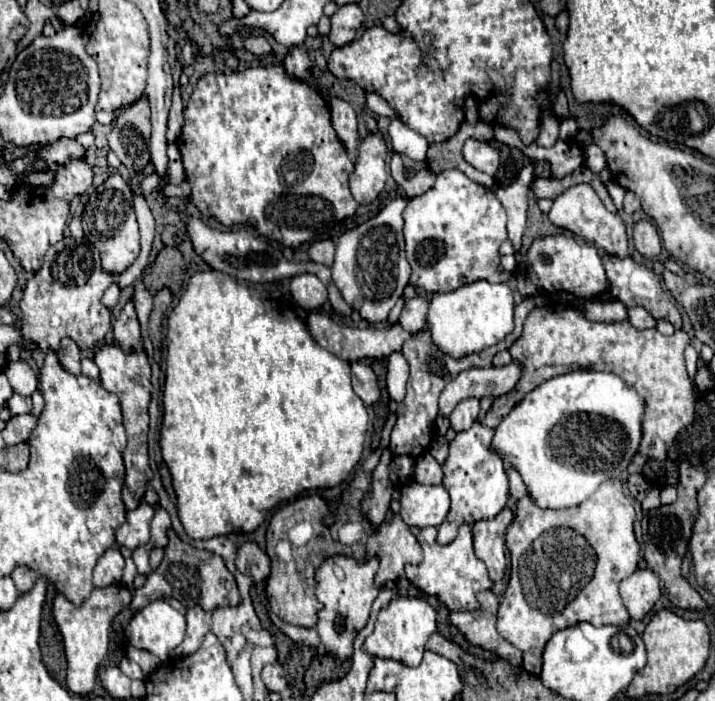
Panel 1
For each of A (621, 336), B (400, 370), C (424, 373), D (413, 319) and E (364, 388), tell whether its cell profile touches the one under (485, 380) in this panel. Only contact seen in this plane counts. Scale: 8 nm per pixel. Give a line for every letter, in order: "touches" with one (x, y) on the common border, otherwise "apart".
A: touches (516, 382)
B: apart
C: touches (453, 377)
D: apart
E: apart

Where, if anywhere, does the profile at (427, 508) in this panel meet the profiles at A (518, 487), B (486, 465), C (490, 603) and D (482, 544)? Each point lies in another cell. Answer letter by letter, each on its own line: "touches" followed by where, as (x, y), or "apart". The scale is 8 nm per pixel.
A: apart
B: touches (449, 502)
C: apart
D: apart

